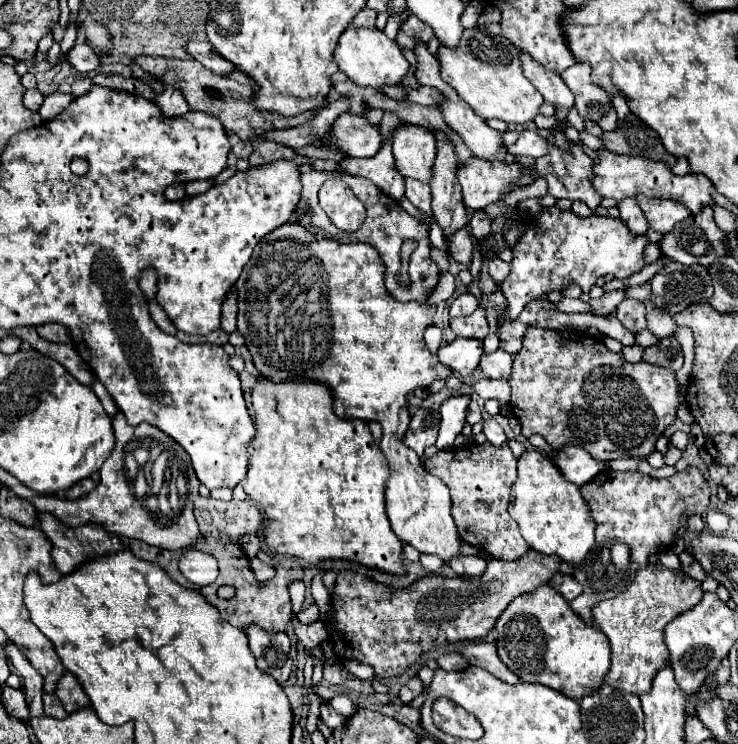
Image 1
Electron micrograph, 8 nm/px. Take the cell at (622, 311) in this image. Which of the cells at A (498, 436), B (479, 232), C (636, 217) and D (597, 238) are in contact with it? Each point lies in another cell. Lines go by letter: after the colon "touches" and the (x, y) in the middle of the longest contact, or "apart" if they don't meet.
A: apart
B: apart
C: apart
D: apart

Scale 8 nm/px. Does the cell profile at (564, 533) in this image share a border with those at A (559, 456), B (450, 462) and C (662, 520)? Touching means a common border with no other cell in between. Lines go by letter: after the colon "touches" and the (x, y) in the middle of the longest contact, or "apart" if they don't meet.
A: touches (562, 473)
B: touches (509, 512)
C: touches (587, 507)

